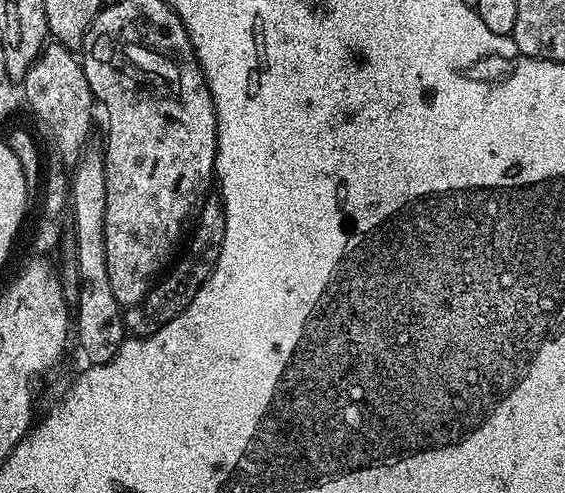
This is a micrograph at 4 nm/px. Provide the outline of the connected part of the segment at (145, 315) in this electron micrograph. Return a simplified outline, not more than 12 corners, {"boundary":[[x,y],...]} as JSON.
{"boundary":[[209,198],[179,256],[142,305],[124,311],[133,336],[174,321],[211,277],[226,237],[224,206]]}

